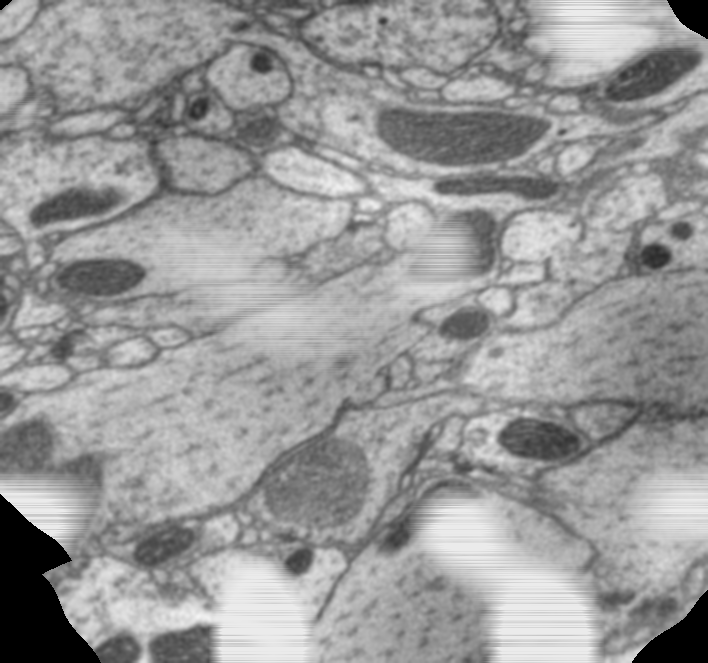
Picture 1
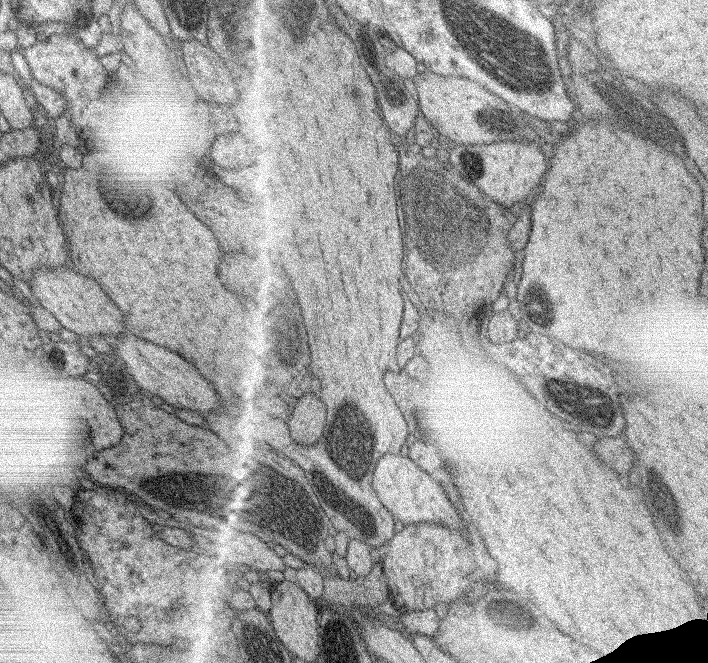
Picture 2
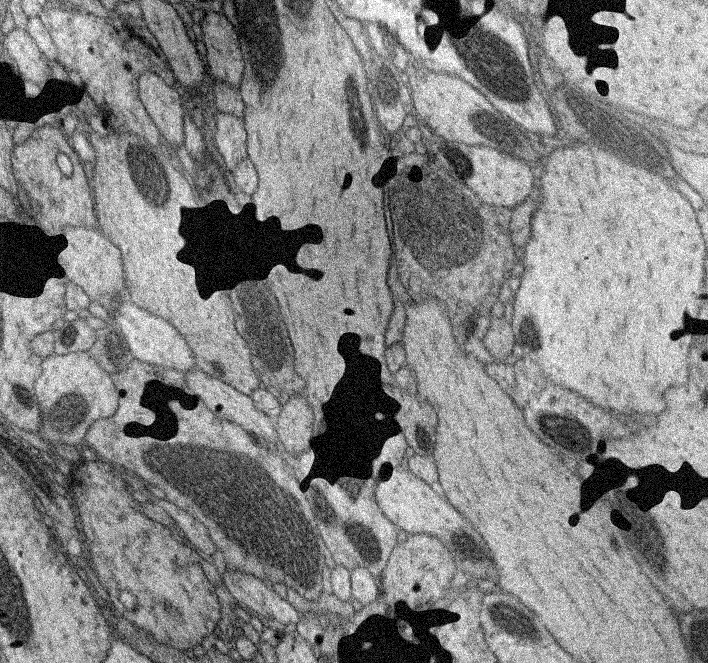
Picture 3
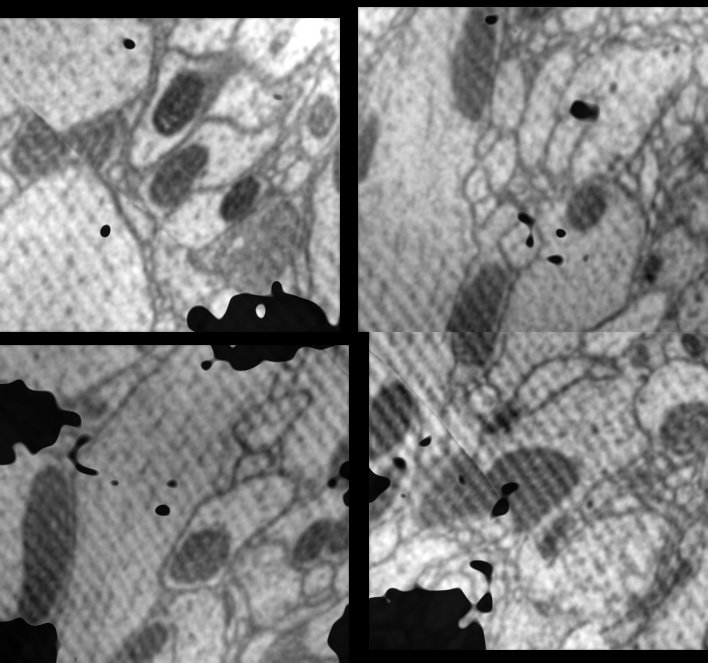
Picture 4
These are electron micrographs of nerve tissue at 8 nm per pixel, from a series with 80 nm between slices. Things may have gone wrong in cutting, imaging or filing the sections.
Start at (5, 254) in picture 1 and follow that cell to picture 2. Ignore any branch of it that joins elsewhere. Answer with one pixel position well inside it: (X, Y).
(10, 95)

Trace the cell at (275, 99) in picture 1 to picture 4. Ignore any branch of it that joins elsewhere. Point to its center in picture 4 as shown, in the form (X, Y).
(679, 408)

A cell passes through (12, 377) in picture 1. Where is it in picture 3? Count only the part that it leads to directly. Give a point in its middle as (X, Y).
(227, 64)

